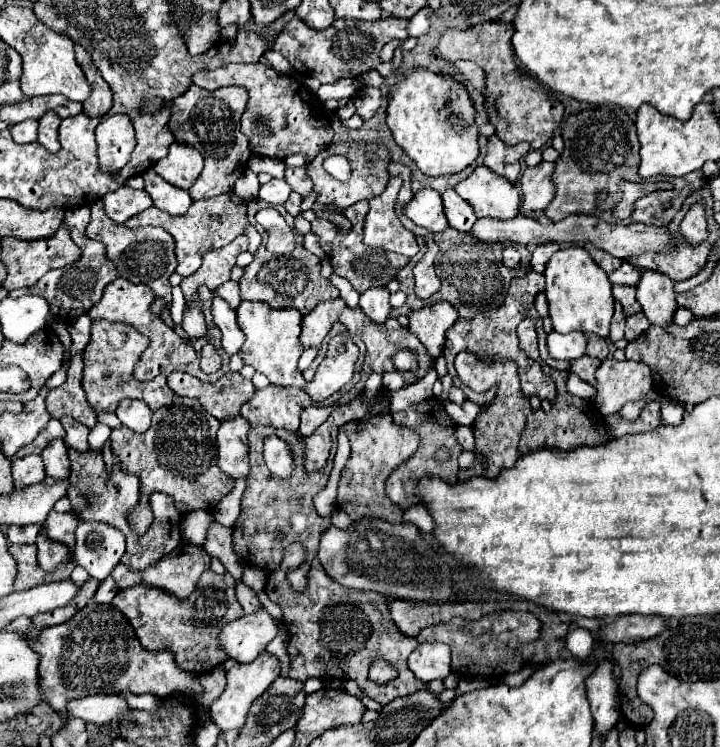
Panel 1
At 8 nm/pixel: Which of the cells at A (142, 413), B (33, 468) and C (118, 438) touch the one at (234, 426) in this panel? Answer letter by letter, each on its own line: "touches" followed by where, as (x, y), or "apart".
A: apart
B: apart
C: touches (217, 456)

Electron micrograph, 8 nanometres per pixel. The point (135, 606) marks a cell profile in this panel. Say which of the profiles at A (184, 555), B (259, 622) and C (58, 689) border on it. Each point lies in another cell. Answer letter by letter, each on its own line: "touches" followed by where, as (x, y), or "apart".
A: touches (165, 590)
B: touches (221, 631)
C: touches (145, 648)

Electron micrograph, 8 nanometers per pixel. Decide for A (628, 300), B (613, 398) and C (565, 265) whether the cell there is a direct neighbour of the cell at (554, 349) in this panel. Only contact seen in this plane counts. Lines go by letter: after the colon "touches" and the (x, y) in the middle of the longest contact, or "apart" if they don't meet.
A: apart
B: apart
C: touches (568, 332)

